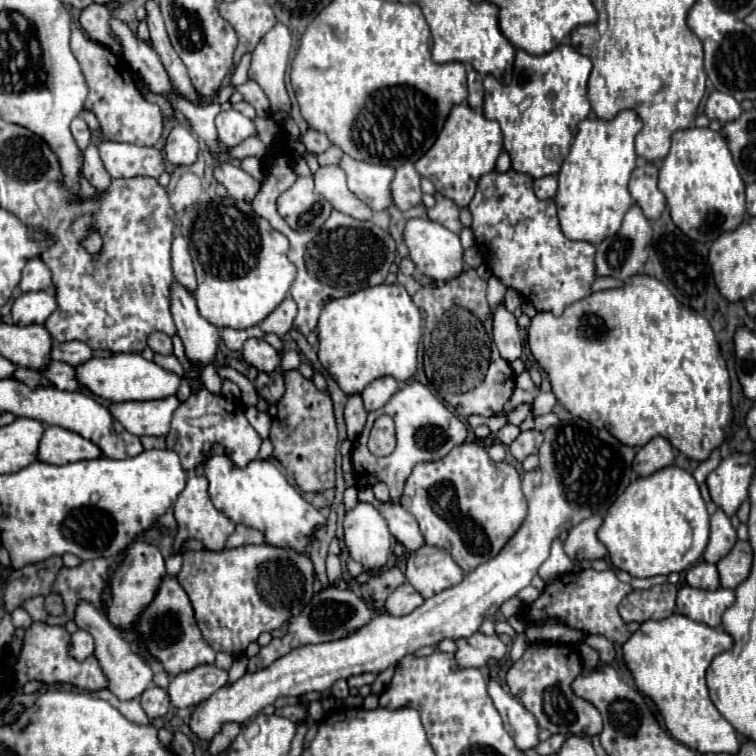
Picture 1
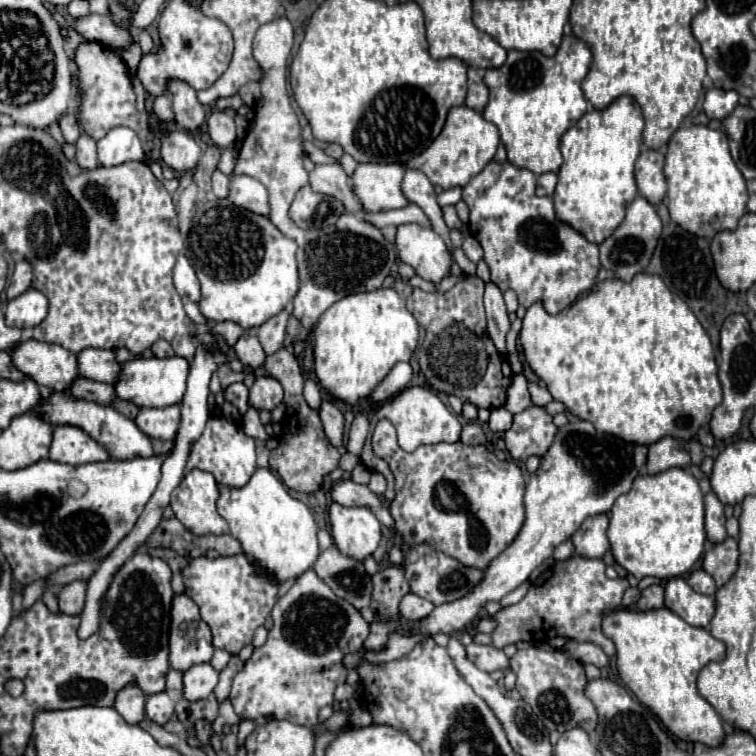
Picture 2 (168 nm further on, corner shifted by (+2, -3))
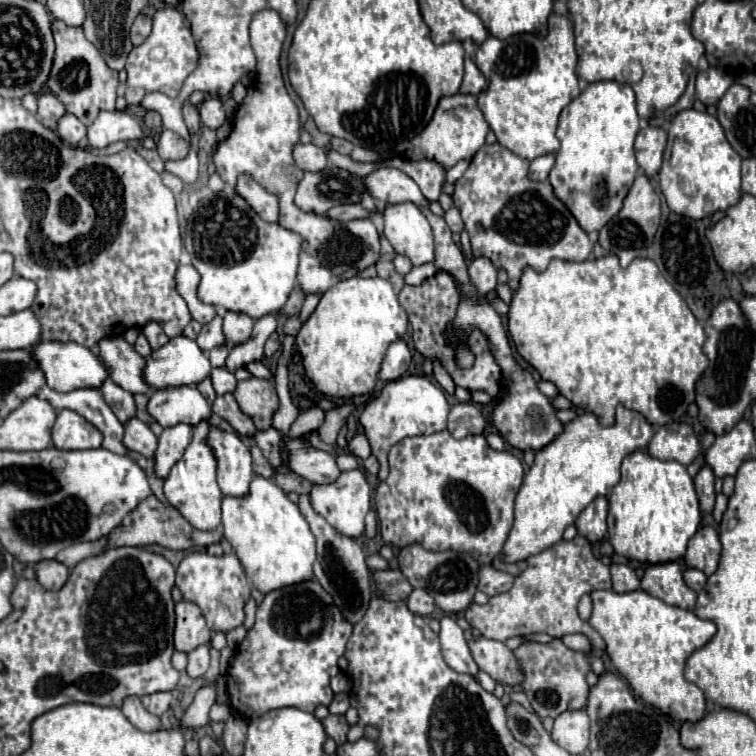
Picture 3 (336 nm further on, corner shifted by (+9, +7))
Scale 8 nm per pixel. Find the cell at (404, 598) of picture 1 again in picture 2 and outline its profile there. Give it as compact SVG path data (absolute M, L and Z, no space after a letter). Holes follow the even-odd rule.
M411 592L403 596L403 602L399 606L401 616L405 620L411 620L411 622L419 622L419 620L427 618L433 612L433 608L435 608L435 604L431 604L429 600L425 600L417 594L411 594Z

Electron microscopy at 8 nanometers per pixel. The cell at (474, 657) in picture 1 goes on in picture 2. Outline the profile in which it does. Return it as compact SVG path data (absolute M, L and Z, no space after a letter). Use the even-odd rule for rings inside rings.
M469 644L467 646L467 656L475 662L477 668L485 672L493 670L507 670L509 668L509 658L503 654L503 650L497 650L495 646L481 646L481 644Z

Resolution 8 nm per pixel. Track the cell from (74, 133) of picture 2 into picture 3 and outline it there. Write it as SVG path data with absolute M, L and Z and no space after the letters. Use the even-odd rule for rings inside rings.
M42 92L38 96L38 114L44 120L60 120L66 114L66 108L60 104L60 100L56 100L56 96Z

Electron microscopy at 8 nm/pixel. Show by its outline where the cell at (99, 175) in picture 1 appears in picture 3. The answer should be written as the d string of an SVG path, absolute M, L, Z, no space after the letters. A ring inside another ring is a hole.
M66 114L64 118L58 120L58 134L64 138L68 144L78 146L80 142L86 140L86 126L72 114Z

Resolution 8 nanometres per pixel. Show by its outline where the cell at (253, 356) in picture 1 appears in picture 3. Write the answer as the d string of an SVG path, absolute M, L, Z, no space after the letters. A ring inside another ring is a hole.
M226 312L224 316L224 336L228 340L228 346L236 346L236 344L244 344L244 340L248 340L248 336L252 334L254 328L254 320L248 314L242 312Z

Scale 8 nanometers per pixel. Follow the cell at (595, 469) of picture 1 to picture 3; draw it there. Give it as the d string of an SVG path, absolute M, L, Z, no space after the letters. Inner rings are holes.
M618 406L616 424L608 428L598 424L596 416L590 412L564 424L564 430L548 446L536 452L534 464L524 476L516 496L516 520L502 548L504 560L514 564L556 544L592 500L608 496L620 480L622 460L636 450L646 450L652 436L654 428L644 416L624 406Z

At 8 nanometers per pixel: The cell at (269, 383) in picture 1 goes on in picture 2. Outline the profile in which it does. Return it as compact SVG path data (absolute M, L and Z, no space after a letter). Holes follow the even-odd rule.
M259 376L249 388L249 404L255 410L273 410L283 400L281 384L271 376Z

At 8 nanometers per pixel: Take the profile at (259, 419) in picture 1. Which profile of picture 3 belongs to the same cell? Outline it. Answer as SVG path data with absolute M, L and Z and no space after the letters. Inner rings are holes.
M212 368L210 378L212 378L212 384L214 384L216 394L220 394L220 396L226 394L226 392L234 392L234 390L236 390L238 380L236 380L234 374L228 372L226 368Z

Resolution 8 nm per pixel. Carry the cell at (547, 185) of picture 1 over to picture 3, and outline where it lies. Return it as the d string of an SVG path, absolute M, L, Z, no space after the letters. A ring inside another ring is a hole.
M546 154L546 156L540 156L536 160L530 162L530 180L536 180L536 182L544 182L552 170L552 164L554 164L554 156L552 154Z

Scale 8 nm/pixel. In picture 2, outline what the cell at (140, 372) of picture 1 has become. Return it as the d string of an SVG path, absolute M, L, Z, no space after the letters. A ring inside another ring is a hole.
M181 356L173 358L135 358L123 364L123 382L115 386L117 396L123 400L131 400L141 408L165 408L179 404L187 390L187 374L189 374L189 360Z

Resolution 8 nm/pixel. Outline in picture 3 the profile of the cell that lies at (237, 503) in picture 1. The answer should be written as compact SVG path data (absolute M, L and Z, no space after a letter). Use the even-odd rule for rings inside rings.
M254 476L248 496L224 496L222 500L224 538L232 544L246 576L260 592L278 590L314 578L312 562L316 558L316 540L300 508L288 494L264 476Z

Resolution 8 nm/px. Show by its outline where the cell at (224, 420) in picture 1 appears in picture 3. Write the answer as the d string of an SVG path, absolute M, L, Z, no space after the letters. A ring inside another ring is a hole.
M210 426L208 446L218 460L218 486L224 496L244 496L252 482L252 458L236 432Z

